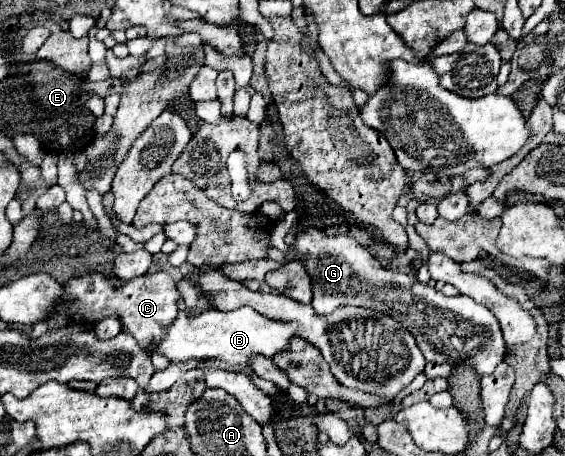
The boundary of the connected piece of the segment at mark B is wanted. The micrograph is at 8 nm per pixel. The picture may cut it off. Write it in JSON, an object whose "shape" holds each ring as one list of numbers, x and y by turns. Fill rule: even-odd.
{"shape":[[240,307,236,311,218,311,206,309,202,313,194,313,190,309,178,311,172,325,166,329,164,337,150,345,150,351,164,355,170,363,182,363,188,359,196,361,224,361,228,365,248,367,256,357,276,357,290,345,290,339,296,337,298,323,282,323,268,319,254,311,252,307]]}

